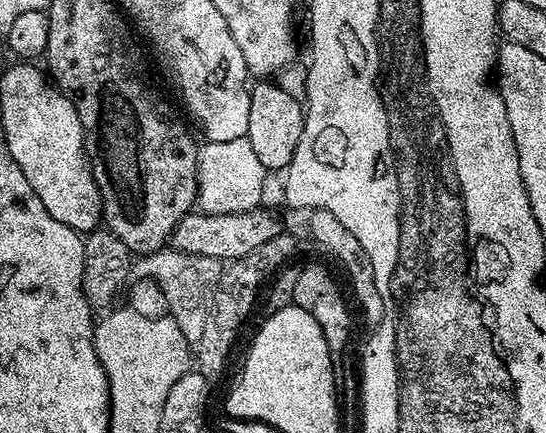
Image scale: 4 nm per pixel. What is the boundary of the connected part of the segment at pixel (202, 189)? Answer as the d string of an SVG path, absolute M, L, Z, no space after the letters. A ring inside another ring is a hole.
M234 136L221 142L205 141L196 160L196 196L205 214L237 214L257 209L264 194L266 171L262 160L250 148L247 137Z

